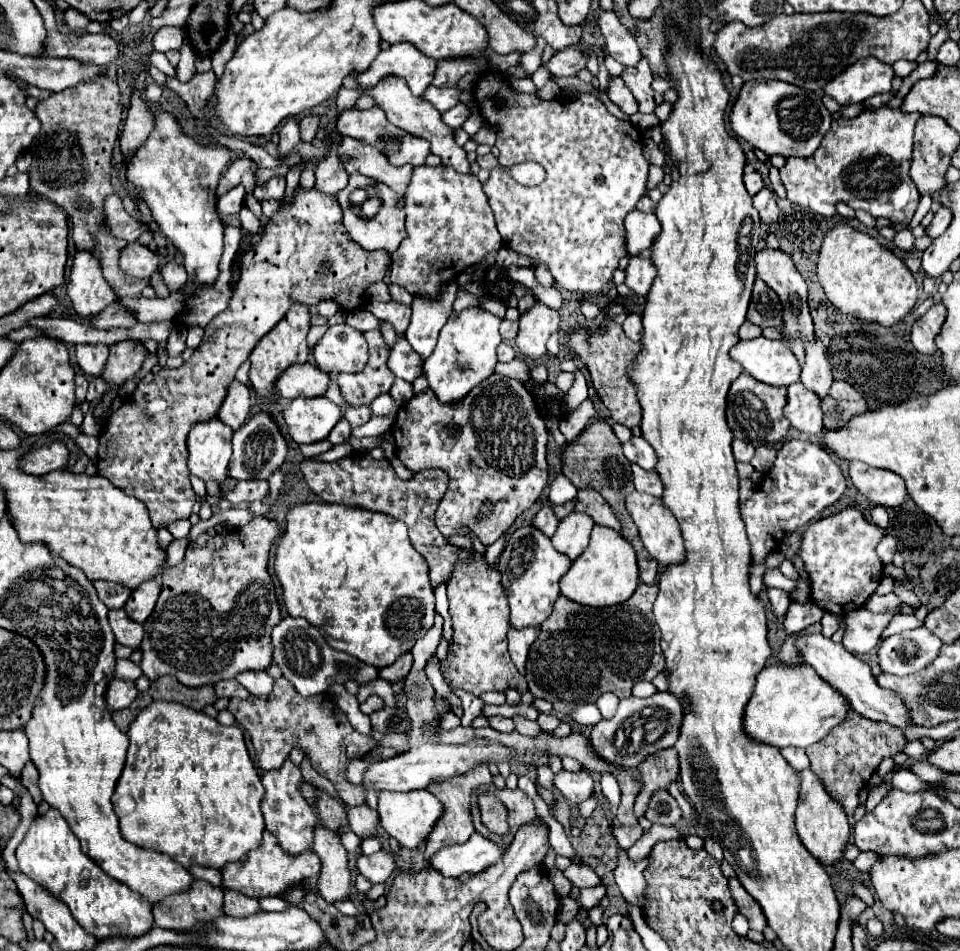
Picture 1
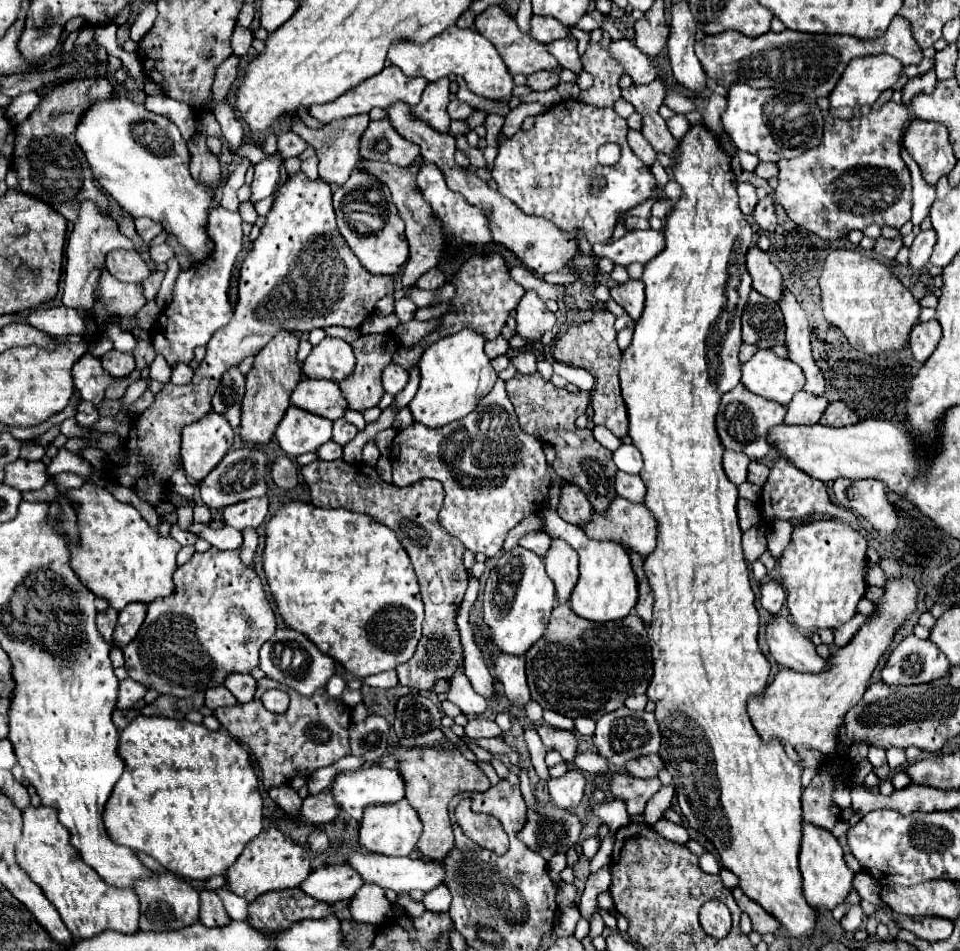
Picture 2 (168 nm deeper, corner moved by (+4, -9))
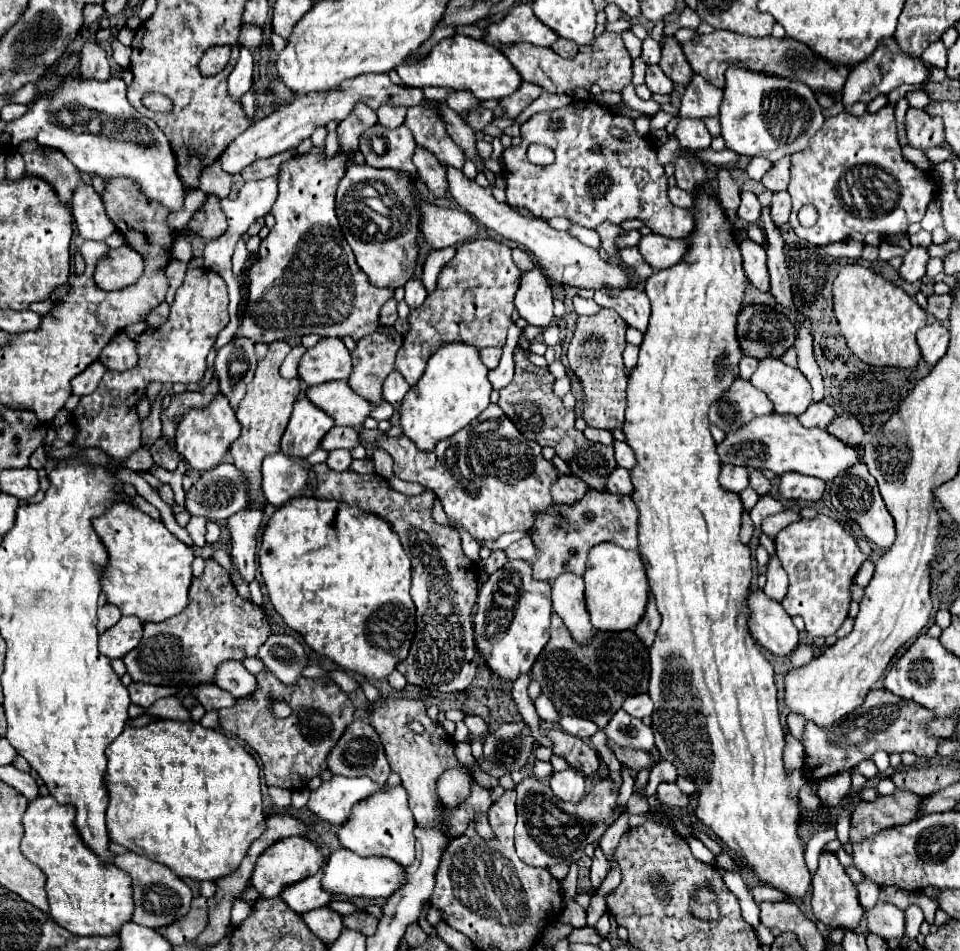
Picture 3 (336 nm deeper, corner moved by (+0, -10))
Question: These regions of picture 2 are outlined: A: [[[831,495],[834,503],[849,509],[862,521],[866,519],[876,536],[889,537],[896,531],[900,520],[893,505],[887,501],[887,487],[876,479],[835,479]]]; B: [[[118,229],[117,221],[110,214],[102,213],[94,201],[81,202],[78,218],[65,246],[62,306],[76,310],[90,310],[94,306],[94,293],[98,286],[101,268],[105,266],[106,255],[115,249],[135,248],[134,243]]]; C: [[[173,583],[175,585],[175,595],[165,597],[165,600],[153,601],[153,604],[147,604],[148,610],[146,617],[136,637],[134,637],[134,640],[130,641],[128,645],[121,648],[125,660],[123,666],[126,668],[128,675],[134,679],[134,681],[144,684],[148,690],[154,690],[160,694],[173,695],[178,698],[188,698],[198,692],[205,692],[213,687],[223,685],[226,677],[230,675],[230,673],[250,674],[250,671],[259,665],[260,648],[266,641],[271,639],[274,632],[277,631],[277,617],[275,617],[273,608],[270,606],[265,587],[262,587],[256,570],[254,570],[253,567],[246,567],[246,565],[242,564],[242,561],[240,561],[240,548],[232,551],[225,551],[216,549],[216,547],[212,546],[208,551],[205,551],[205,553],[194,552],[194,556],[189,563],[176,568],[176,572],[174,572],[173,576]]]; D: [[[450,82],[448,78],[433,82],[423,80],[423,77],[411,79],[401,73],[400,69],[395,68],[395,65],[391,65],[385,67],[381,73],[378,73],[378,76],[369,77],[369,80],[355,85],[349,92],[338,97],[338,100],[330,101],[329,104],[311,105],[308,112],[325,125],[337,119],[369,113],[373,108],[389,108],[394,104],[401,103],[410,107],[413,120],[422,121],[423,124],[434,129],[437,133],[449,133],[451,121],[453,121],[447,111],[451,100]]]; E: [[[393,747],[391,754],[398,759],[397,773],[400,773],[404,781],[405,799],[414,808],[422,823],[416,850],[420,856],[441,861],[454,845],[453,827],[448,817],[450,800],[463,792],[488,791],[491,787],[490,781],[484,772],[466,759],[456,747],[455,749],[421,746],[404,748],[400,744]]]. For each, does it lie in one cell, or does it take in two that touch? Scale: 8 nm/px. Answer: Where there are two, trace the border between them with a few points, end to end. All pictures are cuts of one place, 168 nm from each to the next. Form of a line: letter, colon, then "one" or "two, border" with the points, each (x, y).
A: one
B: one
C: one
D: two, border (429, 82), (424, 87), (418, 102), (410, 108)
E: one

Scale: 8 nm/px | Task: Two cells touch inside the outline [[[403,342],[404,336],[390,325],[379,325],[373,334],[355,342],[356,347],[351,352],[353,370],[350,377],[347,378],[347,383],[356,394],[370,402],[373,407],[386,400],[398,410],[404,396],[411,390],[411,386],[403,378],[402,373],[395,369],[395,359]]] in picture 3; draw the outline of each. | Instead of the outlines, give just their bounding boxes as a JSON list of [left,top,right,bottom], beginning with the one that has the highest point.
[[347,325,404,407],[383,369,411,410]]

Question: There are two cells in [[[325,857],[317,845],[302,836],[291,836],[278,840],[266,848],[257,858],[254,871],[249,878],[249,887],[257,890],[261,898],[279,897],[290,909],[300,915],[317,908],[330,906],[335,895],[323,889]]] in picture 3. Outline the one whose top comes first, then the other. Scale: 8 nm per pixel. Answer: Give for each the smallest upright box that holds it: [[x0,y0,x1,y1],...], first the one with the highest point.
[[249,836,325,898],[279,869,335,915]]

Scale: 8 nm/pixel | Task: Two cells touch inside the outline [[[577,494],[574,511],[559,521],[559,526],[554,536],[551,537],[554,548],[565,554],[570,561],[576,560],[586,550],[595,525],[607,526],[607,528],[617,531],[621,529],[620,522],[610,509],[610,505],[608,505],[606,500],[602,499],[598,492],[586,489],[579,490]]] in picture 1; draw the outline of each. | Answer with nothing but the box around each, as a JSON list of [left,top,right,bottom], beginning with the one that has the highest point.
[[574,490,621,531],[551,511,594,561]]

